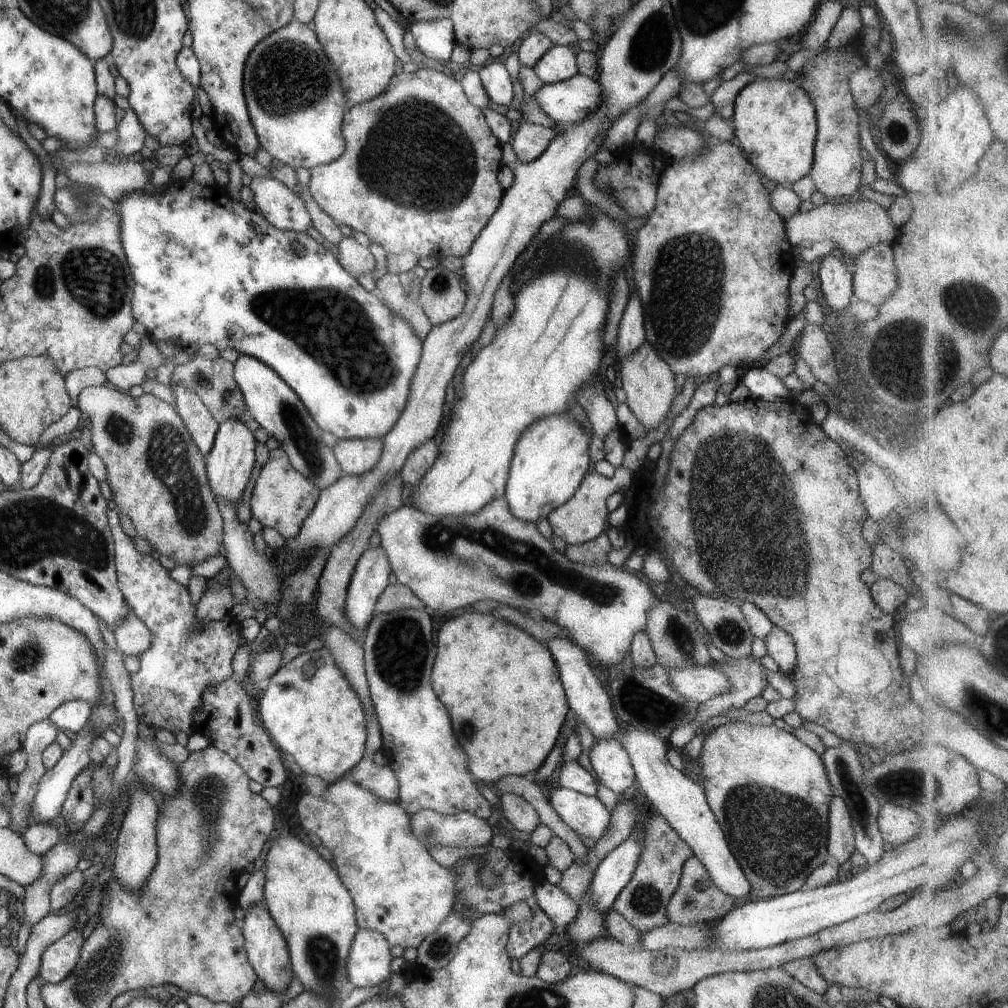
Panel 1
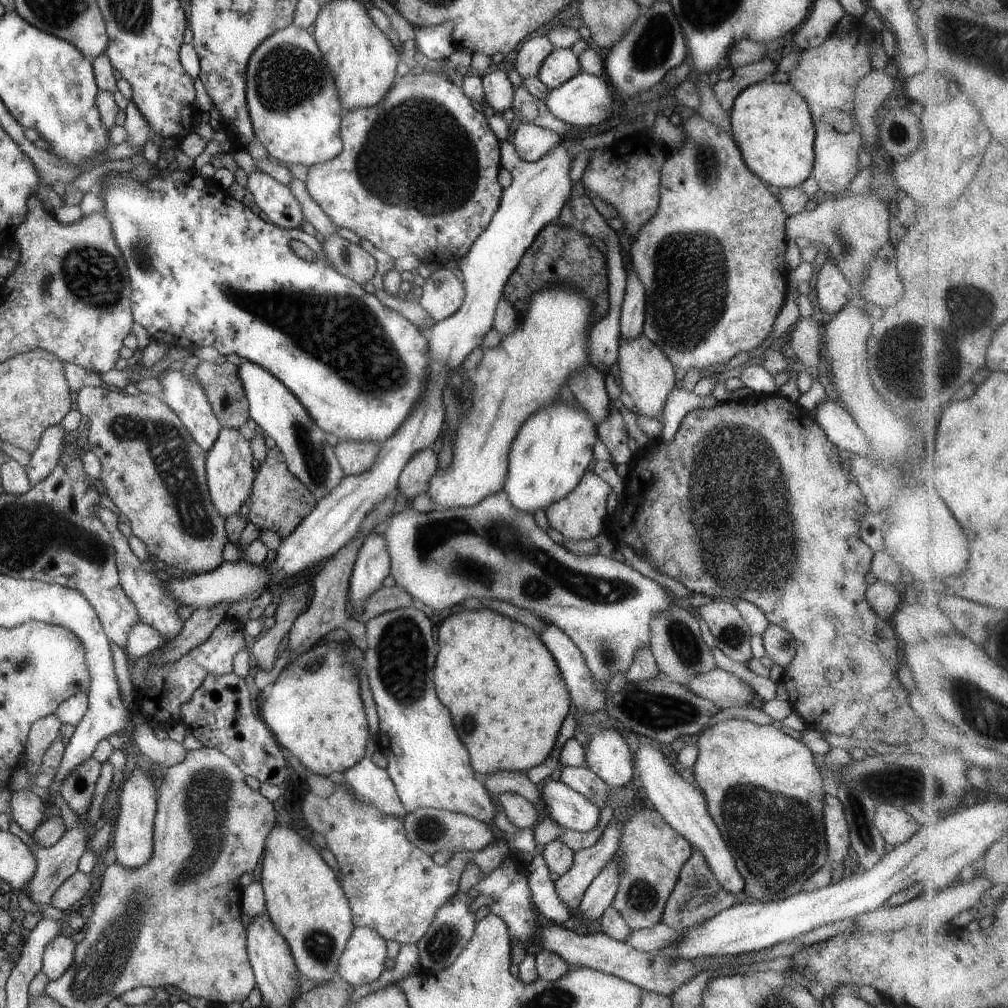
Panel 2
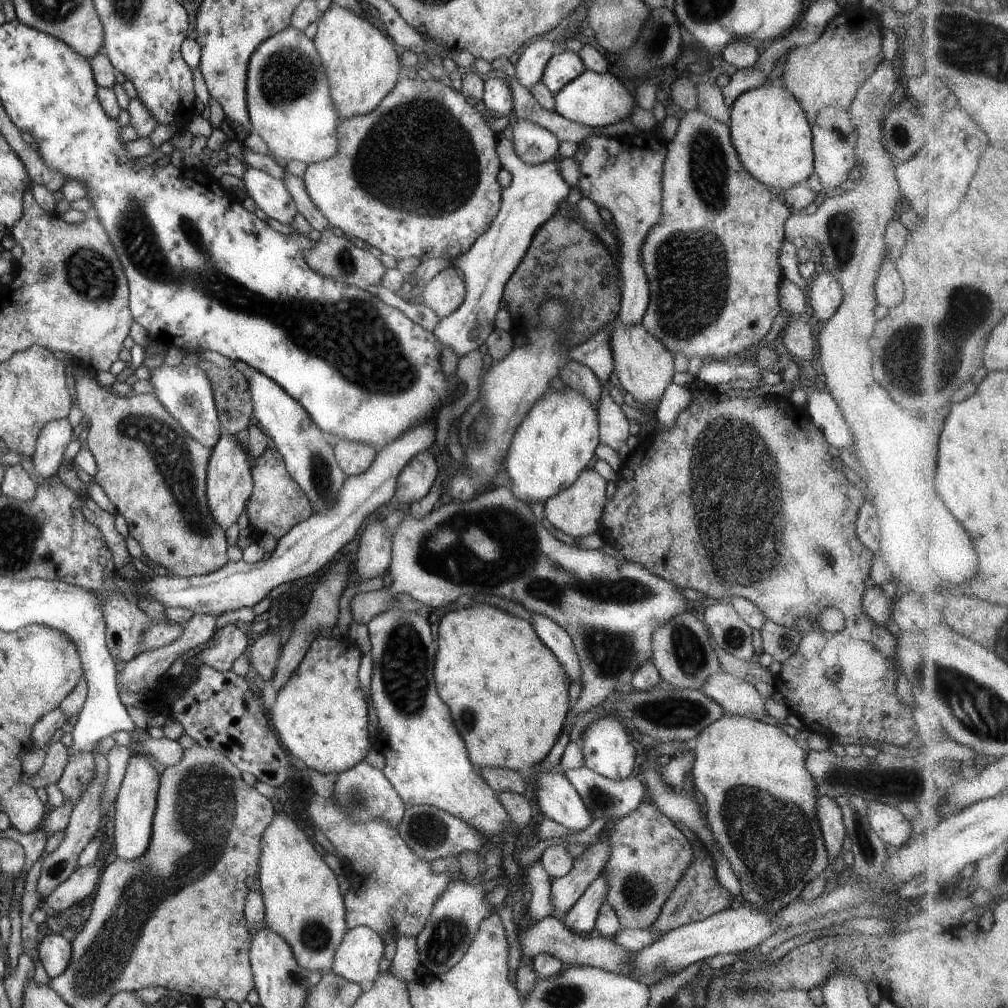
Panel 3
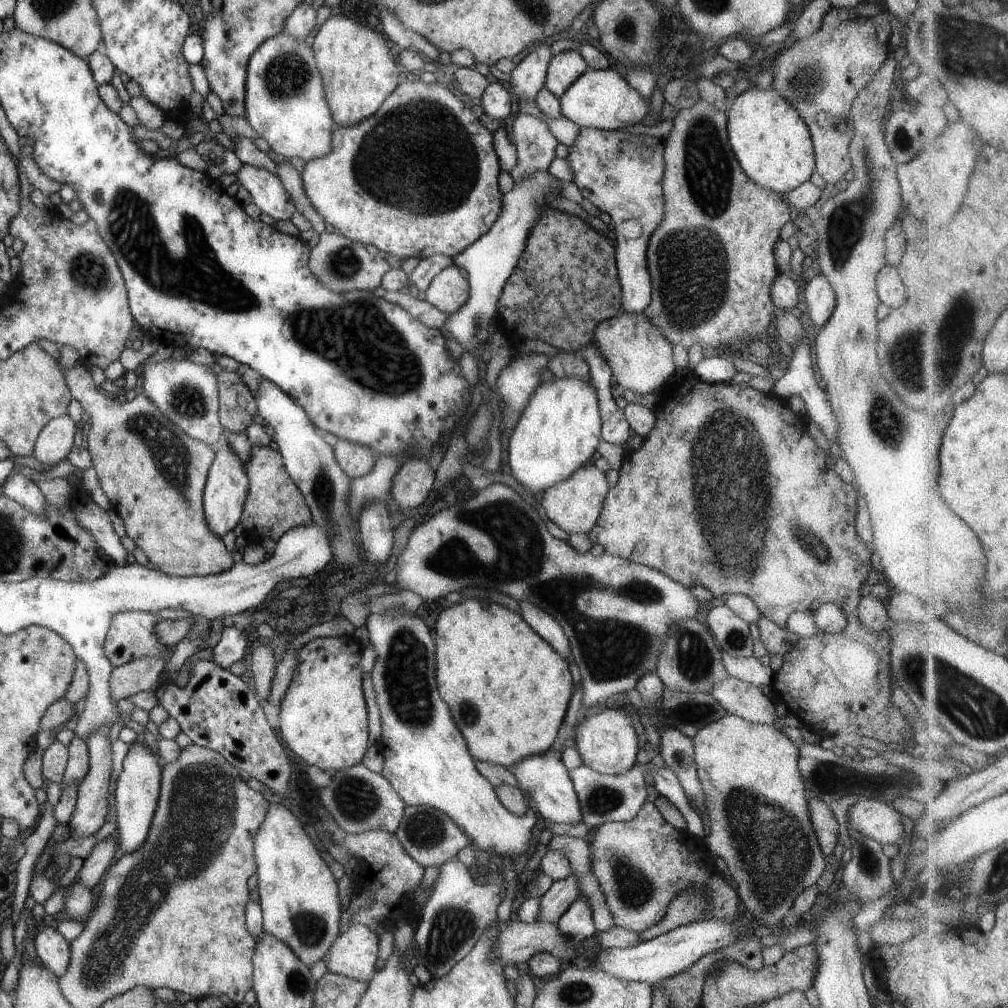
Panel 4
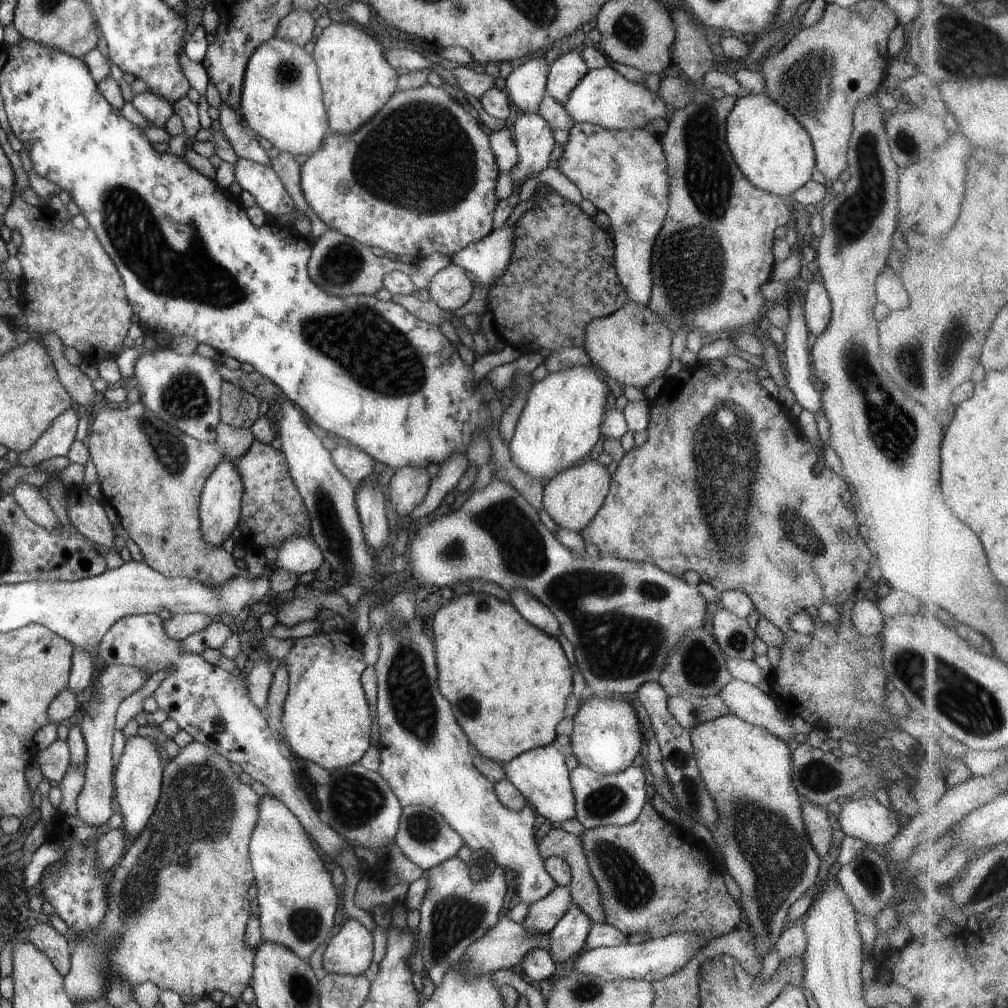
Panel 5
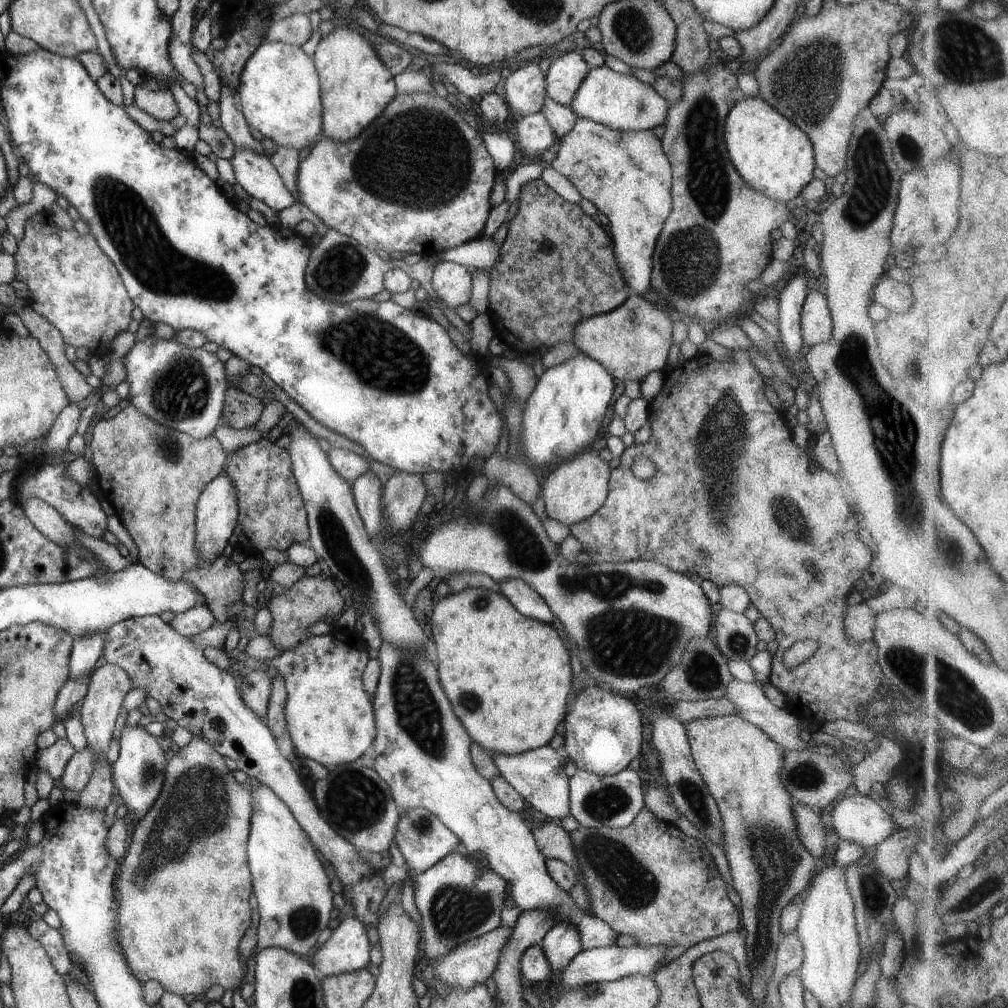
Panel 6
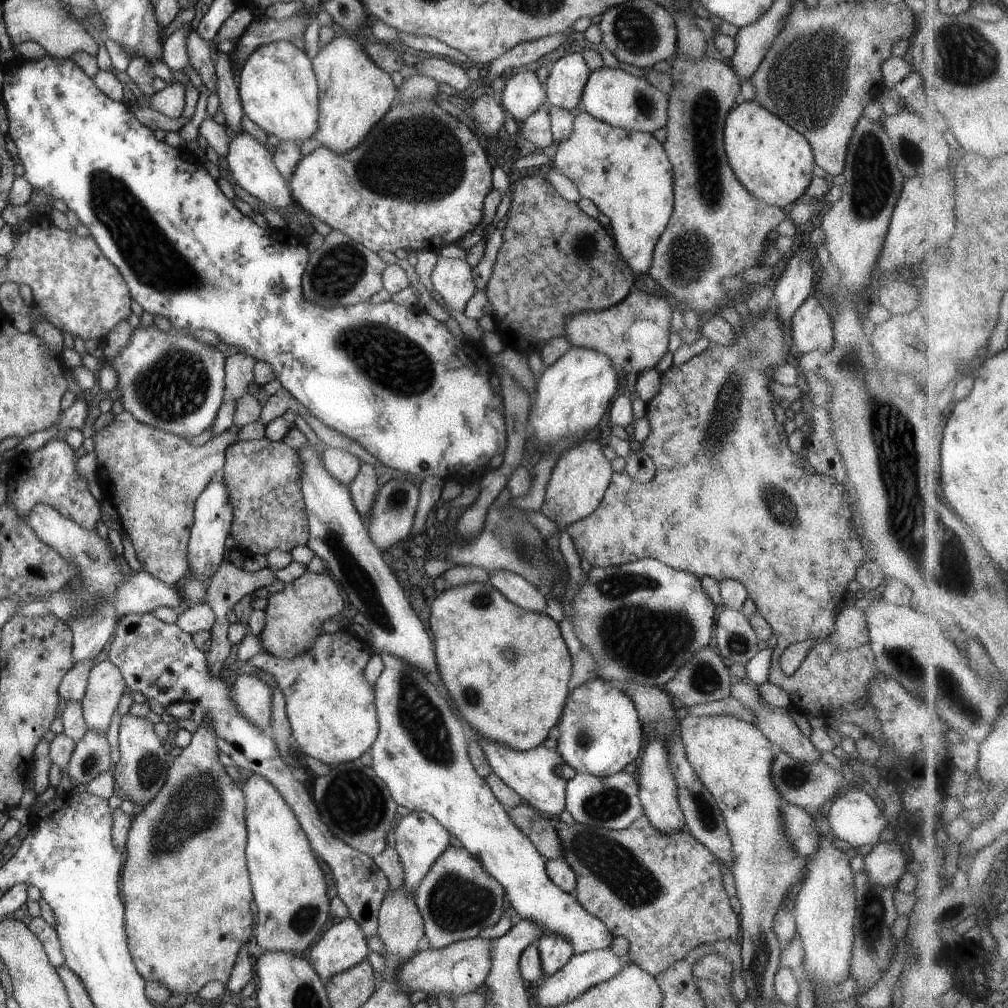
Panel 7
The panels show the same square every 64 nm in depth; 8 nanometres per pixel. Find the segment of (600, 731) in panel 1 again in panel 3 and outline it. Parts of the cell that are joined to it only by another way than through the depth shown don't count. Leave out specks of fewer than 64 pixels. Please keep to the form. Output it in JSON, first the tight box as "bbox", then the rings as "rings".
{"bbox":[529,614,581,682],"rings":[[[529,614],[531,616],[531,626],[539,640],[549,648],[553,656],[557,658],[559,666],[565,670],[569,682],[581,679],[581,666],[579,658],[575,654],[575,648],[567,633],[561,626],[555,624],[551,618],[543,614]]]}

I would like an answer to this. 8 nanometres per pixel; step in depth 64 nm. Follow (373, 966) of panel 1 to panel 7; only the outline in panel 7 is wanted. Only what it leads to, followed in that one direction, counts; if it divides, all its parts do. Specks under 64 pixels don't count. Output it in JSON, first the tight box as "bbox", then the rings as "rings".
{"bbox":[308,918,368,981],"rings":[[[352,918],[337,921],[311,945],[308,963],[321,981],[343,972],[365,959],[368,953],[365,936]]]}

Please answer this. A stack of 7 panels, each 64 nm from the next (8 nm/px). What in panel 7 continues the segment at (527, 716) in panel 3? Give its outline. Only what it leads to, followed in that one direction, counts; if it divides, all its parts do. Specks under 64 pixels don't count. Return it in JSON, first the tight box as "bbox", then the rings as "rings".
{"bbox":[430,582,571,751],"rings":[[[469,582],[469,584],[459,584],[455,588],[444,588],[439,595],[431,602],[430,610],[430,630],[433,636],[432,646],[434,647],[434,658],[437,664],[437,674],[441,678],[441,684],[447,692],[447,697],[451,700],[452,706],[459,712],[461,720],[467,724],[466,729],[477,732],[481,738],[489,742],[502,743],[519,751],[527,751],[531,747],[536,747],[547,737],[547,730],[557,724],[561,710],[565,706],[565,700],[570,692],[568,680],[571,672],[571,661],[565,642],[559,632],[559,627],[547,614],[535,614],[535,612],[525,612],[513,602],[509,602],[496,588],[488,582]]]}

